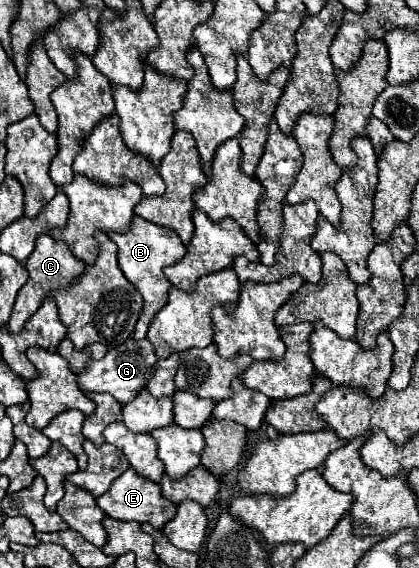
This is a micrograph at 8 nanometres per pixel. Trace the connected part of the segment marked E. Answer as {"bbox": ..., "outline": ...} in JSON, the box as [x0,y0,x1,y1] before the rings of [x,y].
{"bbox":[96,468,176,528],"outline":[[[128,468],[120,478],[116,478],[110,486],[110,490],[106,494],[102,494],[100,498],[96,498],[96,504],[106,512],[106,516],[116,518],[116,520],[124,520],[124,522],[138,522],[138,524],[152,524],[154,528],[160,528],[170,522],[170,518],[174,518],[176,514],[176,506],[166,500],[162,496],[160,484],[150,482],[142,476],[138,476],[132,468]]]}

